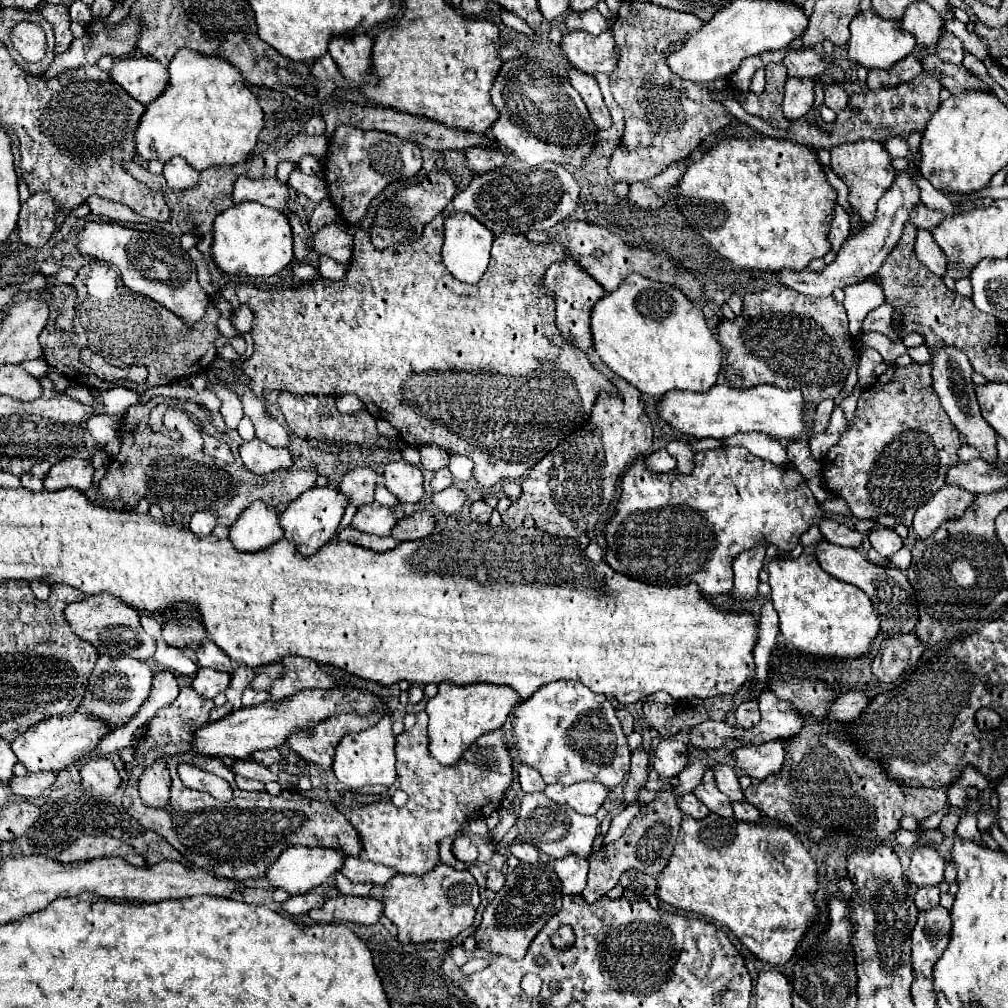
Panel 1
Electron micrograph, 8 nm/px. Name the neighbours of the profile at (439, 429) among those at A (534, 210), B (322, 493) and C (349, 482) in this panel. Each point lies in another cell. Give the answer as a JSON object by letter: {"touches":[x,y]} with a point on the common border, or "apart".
{"A":{"touches":[510,232]},"B":"apart","C":"apart"}

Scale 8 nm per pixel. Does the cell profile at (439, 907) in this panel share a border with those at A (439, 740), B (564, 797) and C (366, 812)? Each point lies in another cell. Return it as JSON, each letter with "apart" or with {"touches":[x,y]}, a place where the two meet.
{"A":"apart","B":"apart","C":{"touches":[418,874]}}

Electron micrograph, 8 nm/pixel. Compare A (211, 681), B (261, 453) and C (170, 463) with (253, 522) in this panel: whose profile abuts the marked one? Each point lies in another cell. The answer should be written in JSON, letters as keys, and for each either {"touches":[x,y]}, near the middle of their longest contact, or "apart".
{"A":"apart","B":"apart","C":{"touches":[248,507]}}

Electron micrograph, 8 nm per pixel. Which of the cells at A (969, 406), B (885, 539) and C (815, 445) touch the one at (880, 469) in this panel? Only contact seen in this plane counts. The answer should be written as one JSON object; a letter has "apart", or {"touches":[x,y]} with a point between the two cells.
{"A":{"touches":[940,402]},"B":{"touches":[884,525]},"C":{"touches":[829,448]}}

